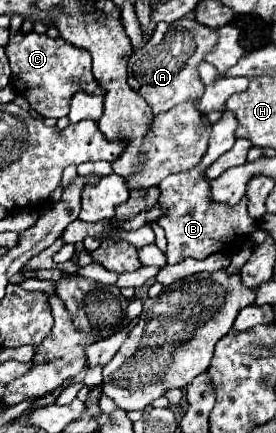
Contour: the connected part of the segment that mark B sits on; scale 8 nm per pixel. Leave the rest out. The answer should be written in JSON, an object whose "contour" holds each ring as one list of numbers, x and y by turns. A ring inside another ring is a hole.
{"contour":[[224,111,222,119,212,125,212,137,206,155,202,161,184,173,178,175,168,175,162,179,158,185,162,195,160,195,160,205,164,209,164,215,156,221,164,231,168,239,168,249,166,249,166,261,168,265,176,265,188,257,192,259,206,259,208,255,226,249,230,243,244,243,248,247,256,247,252,241,252,233,260,227,260,221,250,217,248,213,248,197,242,197,236,205,228,203,218,203,212,199,212,189,210,189,210,179,204,177,204,171,226,151,232,149,236,141,236,119,230,115,230,111]]}

